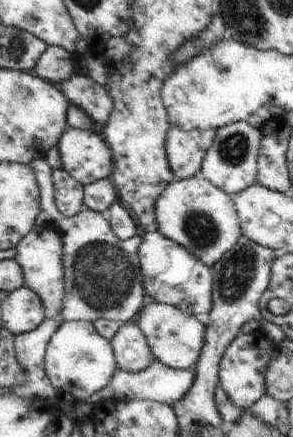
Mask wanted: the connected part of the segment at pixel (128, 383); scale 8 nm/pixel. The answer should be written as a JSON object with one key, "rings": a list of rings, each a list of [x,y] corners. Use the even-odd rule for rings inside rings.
{"rings":[[[154,360],[148,368],[137,373],[131,373],[117,368],[112,380],[107,387],[94,393],[89,404],[101,403],[103,400],[151,400],[154,402],[163,402],[167,405],[173,405],[179,398],[182,398],[186,391],[189,391],[190,385],[194,382],[196,370],[187,368],[176,370],[169,366],[164,366],[160,361]]]}

